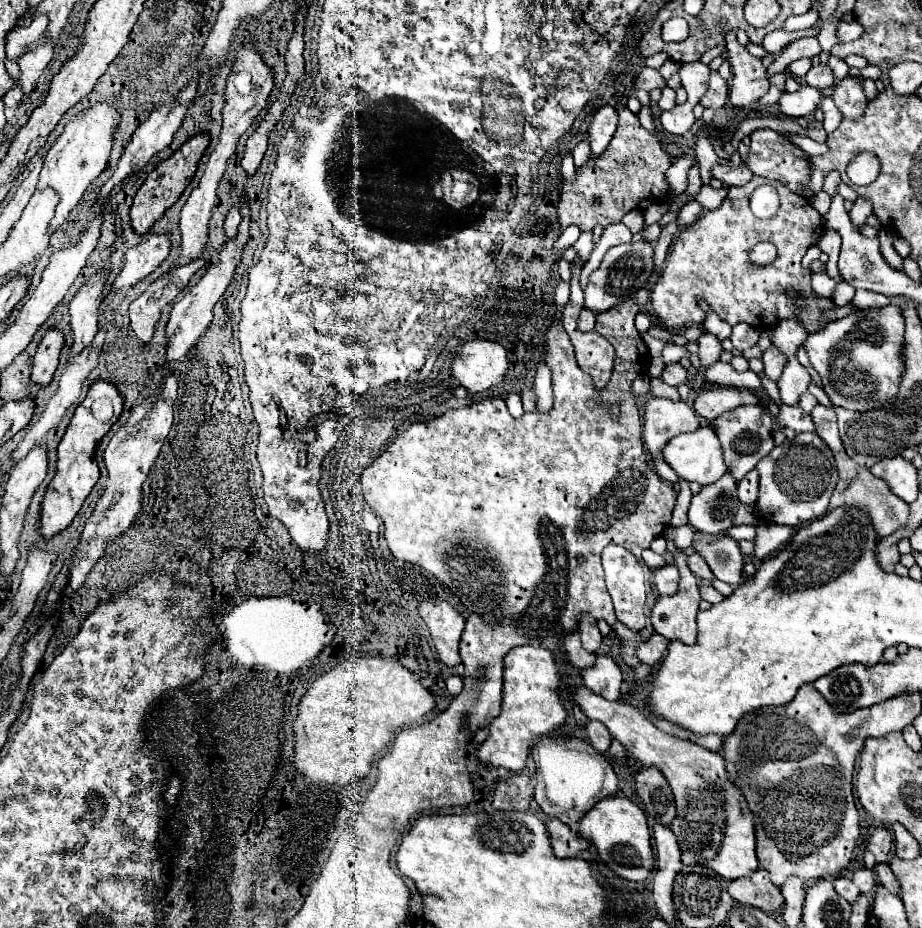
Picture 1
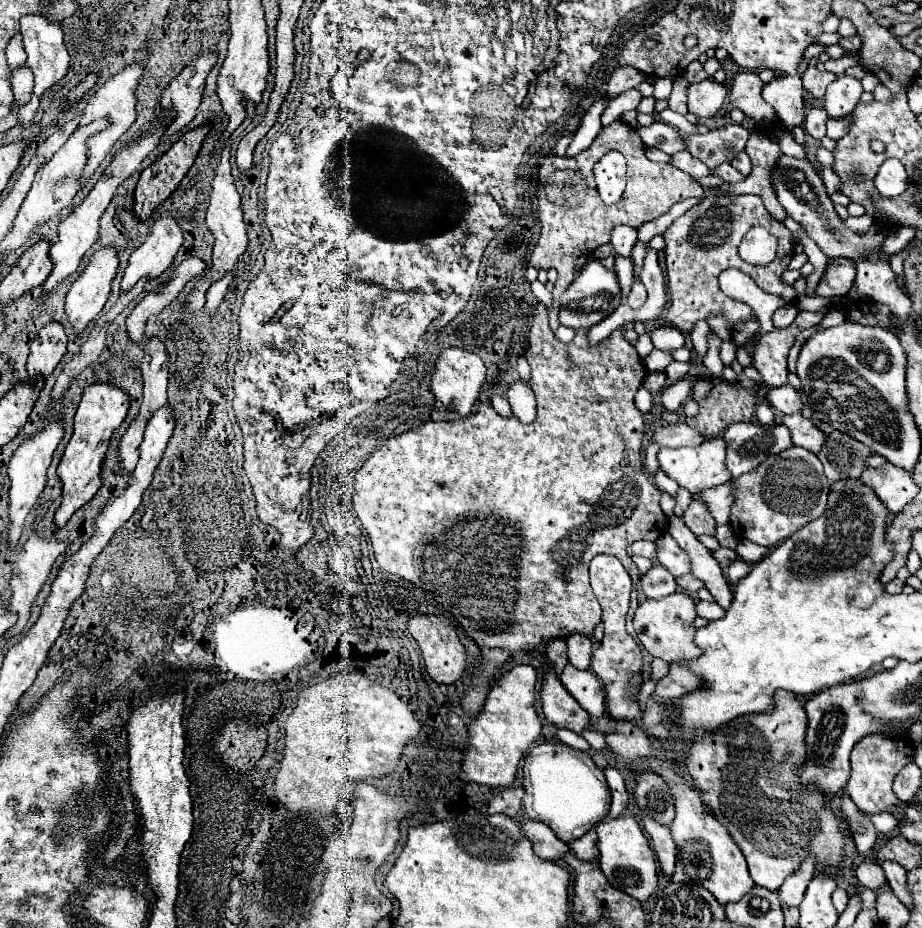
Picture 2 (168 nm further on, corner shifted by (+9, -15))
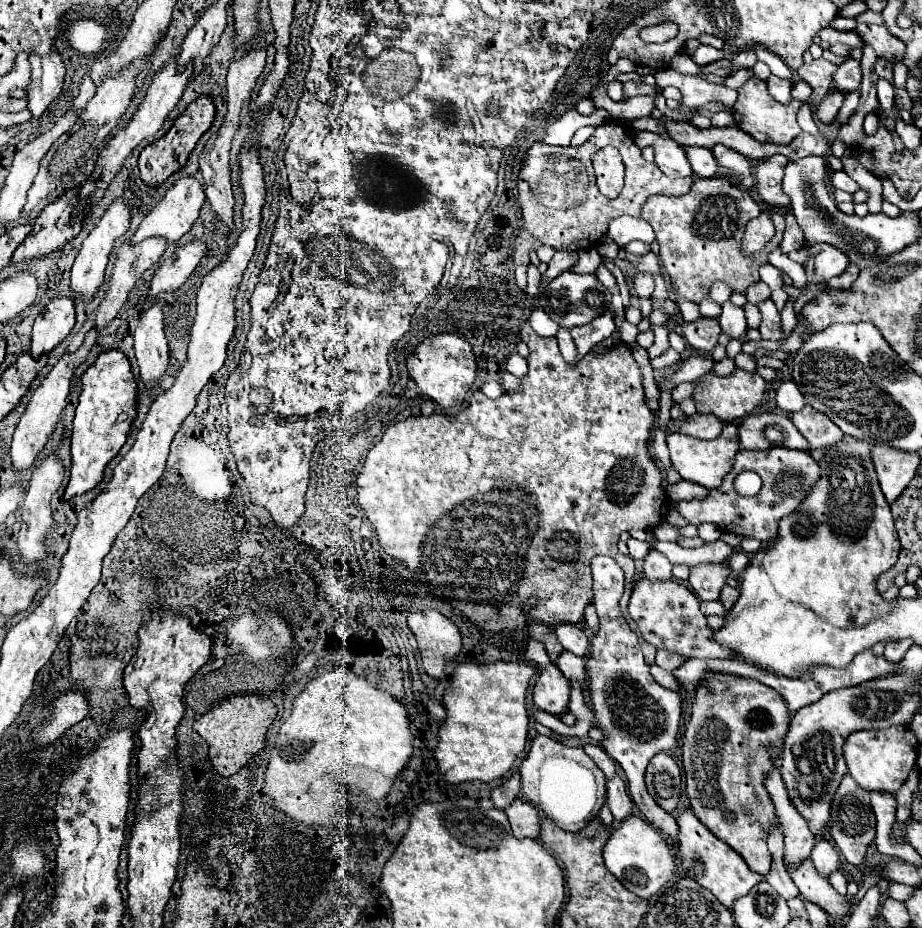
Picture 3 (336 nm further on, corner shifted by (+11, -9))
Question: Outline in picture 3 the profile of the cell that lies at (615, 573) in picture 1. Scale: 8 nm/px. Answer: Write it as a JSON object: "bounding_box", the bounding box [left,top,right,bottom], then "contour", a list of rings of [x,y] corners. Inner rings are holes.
{"bounding_box":[585,555,681,839],"contour":[[[597,555],[591,561],[593,571],[593,605],[597,609],[601,627],[591,641],[591,653],[585,663],[589,677],[589,691],[593,701],[593,713],[597,727],[605,731],[603,749],[623,767],[633,803],[645,815],[645,819],[659,829],[663,835],[675,839],[677,823],[675,817],[663,811],[645,789],[645,767],[649,759],[659,751],[669,751],[677,741],[679,719],[681,719],[681,697],[677,691],[665,689],[649,675],[649,665],[643,661],[641,645],[637,635],[629,629],[627,621],[619,611],[619,599],[623,595],[625,573],[615,559]]]}

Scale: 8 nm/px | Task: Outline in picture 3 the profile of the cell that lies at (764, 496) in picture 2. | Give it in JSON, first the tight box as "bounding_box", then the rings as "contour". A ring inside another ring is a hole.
{"bounding_box":[673,449,821,541],"contour":[[[765,449],[765,451],[737,451],[735,465],[723,479],[723,485],[719,489],[713,489],[709,497],[705,499],[693,499],[683,501],[673,507],[679,509],[679,513],[693,525],[701,523],[713,523],[721,531],[735,533],[741,537],[753,537],[759,541],[771,541],[777,537],[779,521],[787,515],[791,515],[801,501],[811,493],[815,483],[821,477],[819,463],[811,457],[809,451],[797,451],[797,449]],[[741,471],[755,471],[763,479],[763,487],[755,497],[739,497],[733,489],[733,479]]]}

